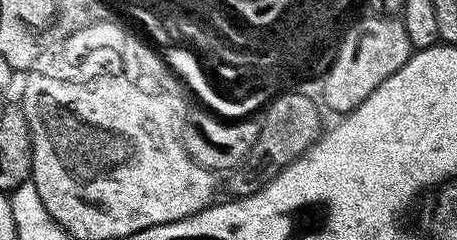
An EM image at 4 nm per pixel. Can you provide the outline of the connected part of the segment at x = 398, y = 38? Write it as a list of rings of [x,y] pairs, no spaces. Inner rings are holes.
[[[373,16],[365,18],[344,31],[344,37],[337,47],[336,54],[327,70],[323,74],[325,79],[325,102],[333,110],[338,110],[338,115],[344,116],[354,110],[383,80],[387,80],[413,53],[415,47],[409,39],[409,33],[404,21],[397,16]]]

